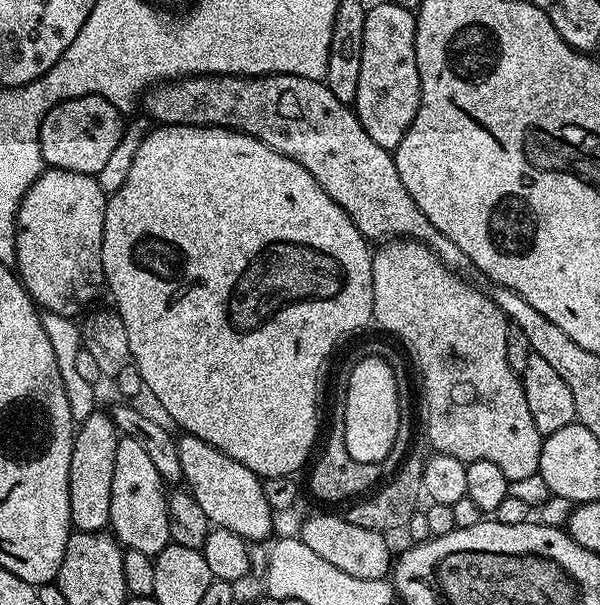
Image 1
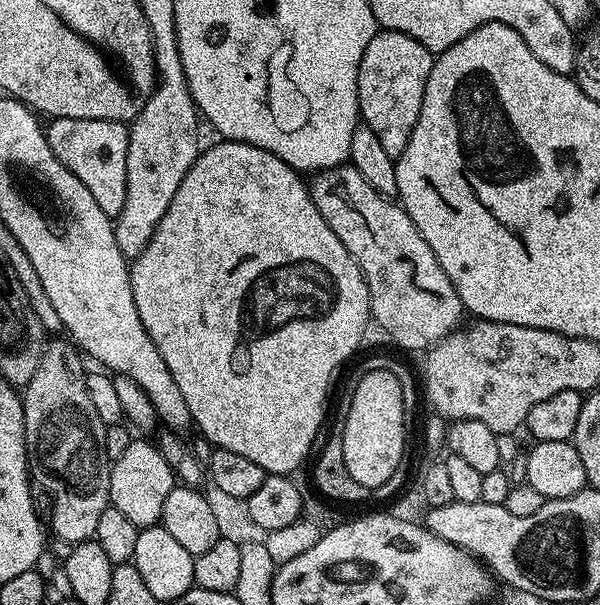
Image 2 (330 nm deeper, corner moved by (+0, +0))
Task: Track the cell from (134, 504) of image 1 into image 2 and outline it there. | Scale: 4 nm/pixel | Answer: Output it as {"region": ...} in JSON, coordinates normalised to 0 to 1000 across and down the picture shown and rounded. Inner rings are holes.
{"region":[[[223,724],[203,750],[203,757],[185,762],[182,783],[182,823],[185,838],[195,840],[207,855],[217,856],[227,873],[250,873],[267,866],[270,836],[283,810],[295,805],[295,785],[262,736],[250,726]]]}

